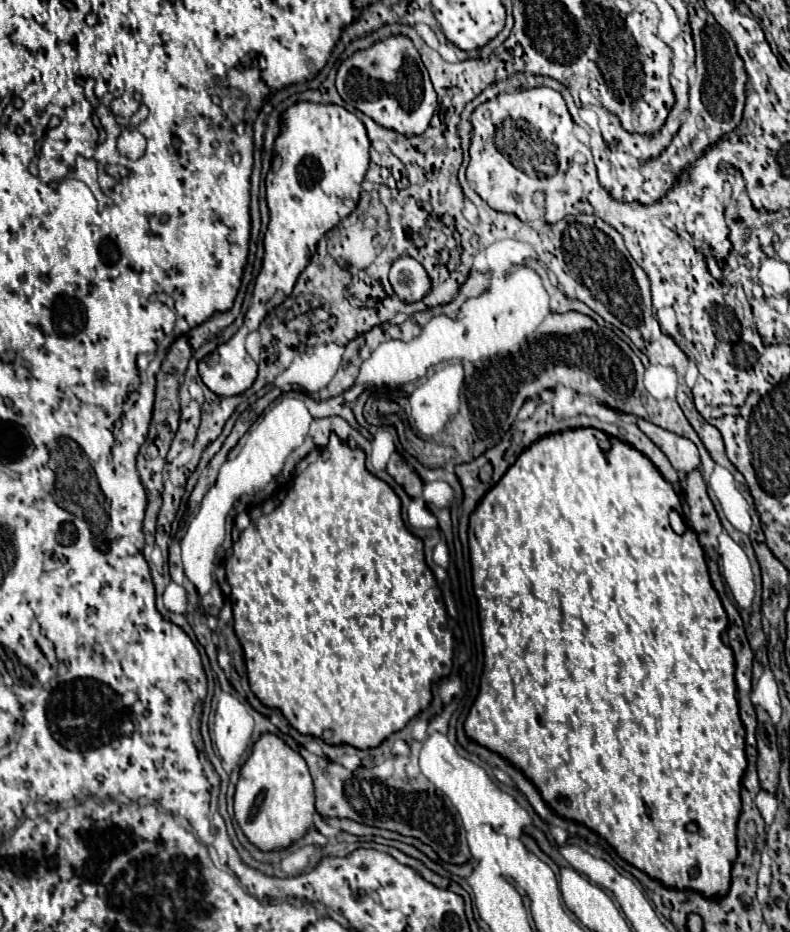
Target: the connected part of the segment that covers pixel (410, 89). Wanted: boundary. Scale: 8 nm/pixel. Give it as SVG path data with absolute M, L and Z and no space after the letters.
M391 36L391 38L383 40L383 42L373 44L373 46L375 48L381 46L379 48L381 64L377 66L377 56L375 56L375 70L369 70L369 50L355 52L349 60L345 60L339 66L339 70L337 70L337 90L339 90L339 96L347 104L353 100L353 106L357 110L361 110L363 114L367 114L369 118L373 118L379 126L383 126L387 130L397 130L405 138L423 134L427 130L427 122L433 116L433 96L435 96L435 90L433 90L433 84L429 80L427 68L423 66L423 62L419 58L419 52L415 50L413 42L407 36Z

